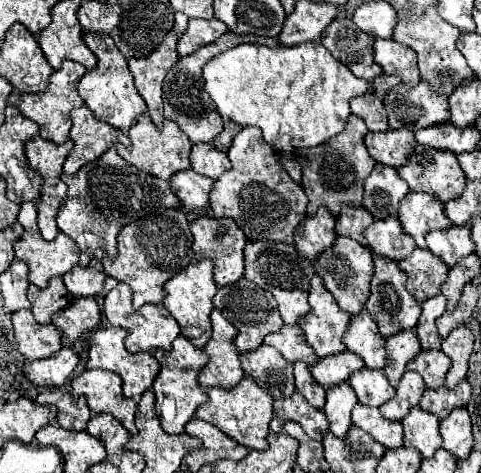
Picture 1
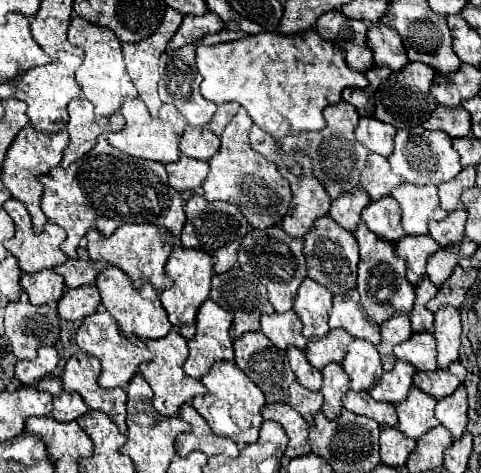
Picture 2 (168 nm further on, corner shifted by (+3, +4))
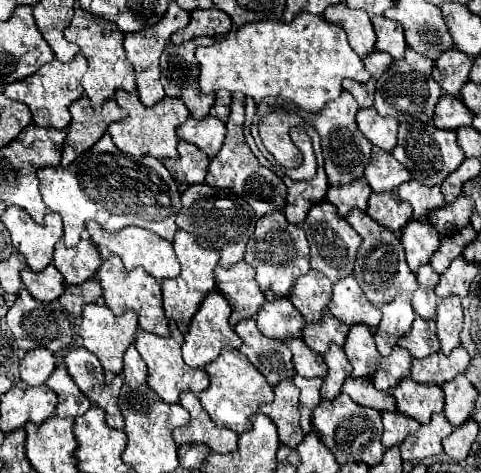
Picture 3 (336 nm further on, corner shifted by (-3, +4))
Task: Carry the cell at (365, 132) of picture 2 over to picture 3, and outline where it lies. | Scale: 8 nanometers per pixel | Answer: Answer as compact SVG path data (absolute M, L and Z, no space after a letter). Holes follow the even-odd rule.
M374 107L358 109L356 125L372 145L376 145L384 151L392 151L392 147L396 145L398 121L378 115L378 111Z

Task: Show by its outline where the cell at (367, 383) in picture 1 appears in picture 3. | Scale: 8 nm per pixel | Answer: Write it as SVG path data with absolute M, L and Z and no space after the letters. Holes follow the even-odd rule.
M354 323L348 331L348 339L342 349L354 367L352 377L370 379L376 369L376 363L380 359L380 353L376 349L370 327L364 327L364 323Z

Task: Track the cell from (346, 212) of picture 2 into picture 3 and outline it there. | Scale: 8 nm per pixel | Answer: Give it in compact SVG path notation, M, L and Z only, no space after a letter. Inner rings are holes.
M356 179L356 183L348 183L344 187L328 187L326 199L338 209L340 217L346 217L352 209L366 211L368 199L372 195L372 187L366 179Z

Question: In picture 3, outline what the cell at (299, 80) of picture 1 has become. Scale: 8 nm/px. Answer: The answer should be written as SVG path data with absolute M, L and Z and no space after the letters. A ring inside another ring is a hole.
M308 13L296 17L292 23L246 23L236 31L218 35L212 47L198 47L196 59L200 63L198 85L202 91L240 91L254 97L254 101L266 95L282 95L310 113L318 113L326 101L336 99L342 93L344 79L360 83L370 79L362 59L348 45L346 33L322 15Z

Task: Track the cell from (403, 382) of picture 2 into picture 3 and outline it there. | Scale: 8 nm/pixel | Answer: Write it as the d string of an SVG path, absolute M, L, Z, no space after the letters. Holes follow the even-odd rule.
M392 347L392 353L388 357L380 357L380 363L372 377L374 387L380 391L390 391L392 387L396 387L402 377L410 375L410 361L412 357L408 355L408 351L404 351L404 347Z

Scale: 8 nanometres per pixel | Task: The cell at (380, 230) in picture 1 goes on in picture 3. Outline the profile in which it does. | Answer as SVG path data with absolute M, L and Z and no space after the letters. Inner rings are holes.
M384 191L384 193L372 193L372 199L368 199L368 211L366 211L376 223L382 227L388 227L392 231L400 231L412 217L412 209L408 203L404 203L396 191Z

